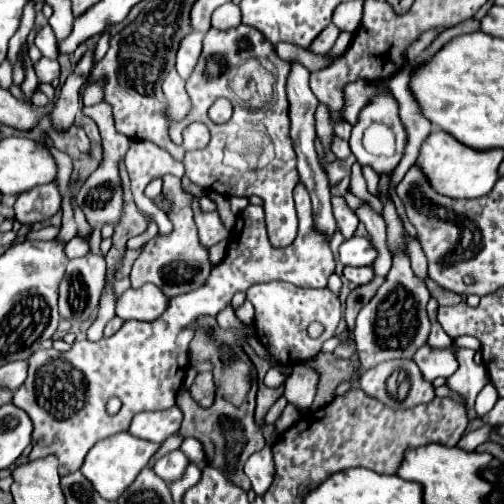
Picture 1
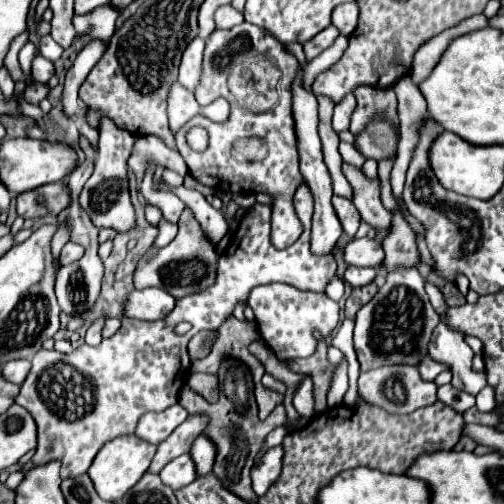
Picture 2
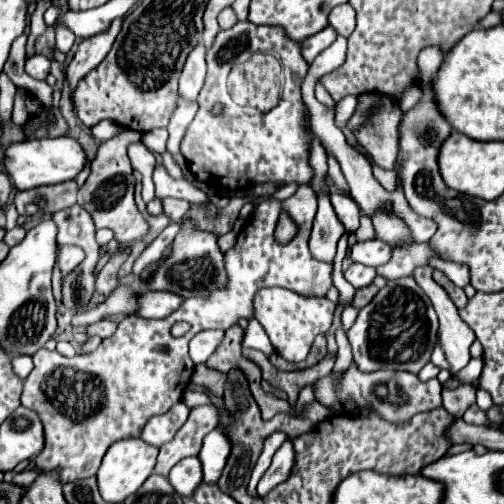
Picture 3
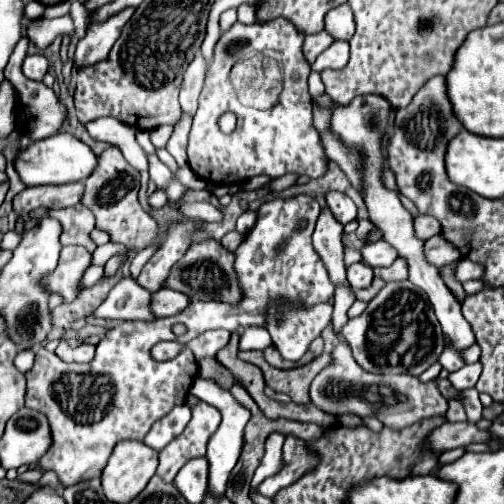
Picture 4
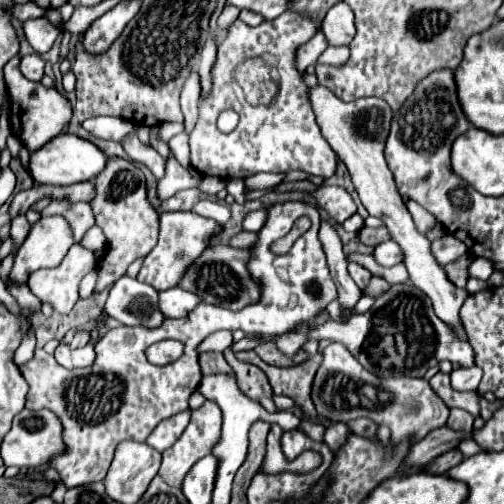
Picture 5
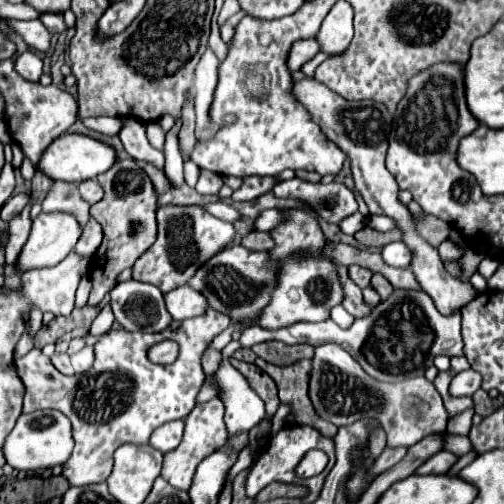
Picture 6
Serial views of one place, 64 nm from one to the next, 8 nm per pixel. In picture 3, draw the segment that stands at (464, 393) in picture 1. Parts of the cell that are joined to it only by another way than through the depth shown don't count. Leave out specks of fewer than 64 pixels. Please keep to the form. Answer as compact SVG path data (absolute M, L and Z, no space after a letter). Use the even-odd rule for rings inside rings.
M430 266L416 268L416 270L414 270L414 278L416 278L416 282L420 284L420 288L428 294L428 298L439 319L438 344L436 344L436 348L432 350L432 362L438 364L438 360L442 358L440 362L444 364L444 368L448 368L448 370L452 372L452 378L450 378L444 386L448 386L448 388L458 388L462 382L456 378L456 374L470 362L470 344L474 342L474 332L460 320L458 310L456 310L456 306L452 304L452 300L448 298L446 290L432 280L432 268L430 268ZM438 356L440 356L440 358L438 358Z

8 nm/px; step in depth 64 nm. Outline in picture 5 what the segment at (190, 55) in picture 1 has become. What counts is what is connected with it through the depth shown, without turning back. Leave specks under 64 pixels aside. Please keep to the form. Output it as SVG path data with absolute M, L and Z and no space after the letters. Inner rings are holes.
M196 68L190 72L188 82L184 82L182 94L180 94L180 104L182 104L182 114L184 114L184 128L186 132L190 132L196 124L198 118L198 102L200 102L200 76L196 72Z

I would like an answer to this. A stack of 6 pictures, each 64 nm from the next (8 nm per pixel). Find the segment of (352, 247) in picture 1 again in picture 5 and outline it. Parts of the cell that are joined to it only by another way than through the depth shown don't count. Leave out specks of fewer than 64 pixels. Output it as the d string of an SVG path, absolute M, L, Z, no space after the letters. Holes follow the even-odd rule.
M386 240L386 242L380 242L378 246L374 246L372 256L380 266L394 266L404 260L400 246L396 246L396 242L392 242L392 240Z

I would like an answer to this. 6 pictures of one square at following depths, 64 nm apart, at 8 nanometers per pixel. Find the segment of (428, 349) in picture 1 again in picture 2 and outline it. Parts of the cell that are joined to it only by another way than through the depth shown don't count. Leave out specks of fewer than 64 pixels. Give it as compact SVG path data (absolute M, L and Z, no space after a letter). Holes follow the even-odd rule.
M422 356L420 358L420 364L418 364L418 370L420 370L420 374L422 374L422 378L424 380L434 380L440 372L444 372L448 366L444 364L444 362L436 362L436 360L432 360L432 356Z

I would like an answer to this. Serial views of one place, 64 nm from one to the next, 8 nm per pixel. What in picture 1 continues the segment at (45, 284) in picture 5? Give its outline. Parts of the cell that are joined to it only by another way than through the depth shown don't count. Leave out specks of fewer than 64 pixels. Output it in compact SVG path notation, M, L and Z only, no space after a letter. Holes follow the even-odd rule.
M72 238L68 244L66 244L66 254L68 258L80 258L80 256L86 256L90 252L90 246L88 242L84 242L82 238Z

